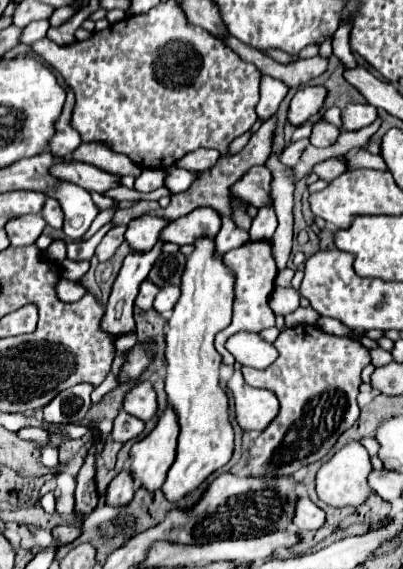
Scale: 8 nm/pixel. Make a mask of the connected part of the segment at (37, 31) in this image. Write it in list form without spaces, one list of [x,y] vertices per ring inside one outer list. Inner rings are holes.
[[[44,19],[44,21],[32,21],[30,25],[26,25],[24,27],[24,31],[22,31],[22,43],[36,43],[38,39],[44,39],[46,37],[46,31],[48,31],[48,21]]]

